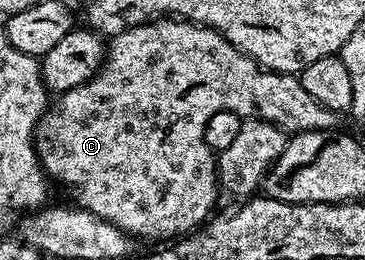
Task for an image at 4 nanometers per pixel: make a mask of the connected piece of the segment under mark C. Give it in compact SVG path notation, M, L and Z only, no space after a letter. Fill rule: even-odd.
M157 16L152 20L140 22L137 26L127 28L127 32L119 32L108 39L105 60L101 64L96 76L85 82L79 88L71 88L66 94L60 95L61 102L50 105L45 115L37 122L37 129L33 135L33 146L37 150L37 158L41 162L41 169L54 183L66 186L73 193L78 207L91 214L98 214L103 220L115 224L123 233L134 240L142 238L145 242L161 244L166 240L176 239L178 236L188 235L196 231L214 213L213 205L219 195L217 180L217 159L214 150L205 143L205 129L207 120L215 116L215 112L235 112L242 116L262 118L286 132L300 132L302 130L333 130L336 127L338 115L334 111L323 108L319 100L315 100L303 89L300 77L296 74L277 74L274 70L266 70L253 58L249 58L235 44L231 44L217 30L177 16Z

